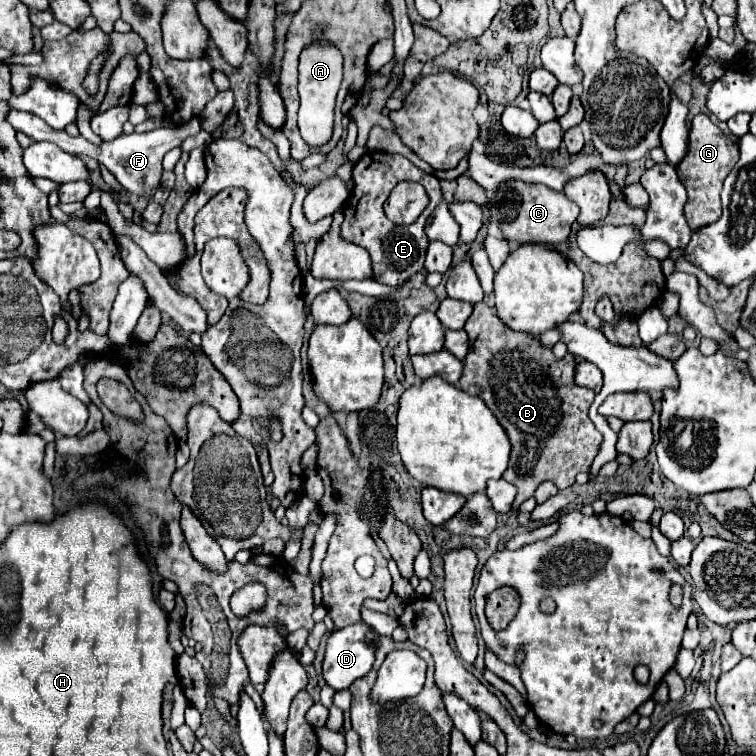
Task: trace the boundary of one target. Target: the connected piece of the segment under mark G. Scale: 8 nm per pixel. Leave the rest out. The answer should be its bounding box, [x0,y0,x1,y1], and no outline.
[676,114,738,230]

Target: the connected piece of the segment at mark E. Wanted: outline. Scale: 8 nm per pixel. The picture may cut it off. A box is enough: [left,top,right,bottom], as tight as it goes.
[340,150,442,286]

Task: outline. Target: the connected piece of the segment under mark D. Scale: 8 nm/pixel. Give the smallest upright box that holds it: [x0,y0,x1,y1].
[324,622,376,690]

